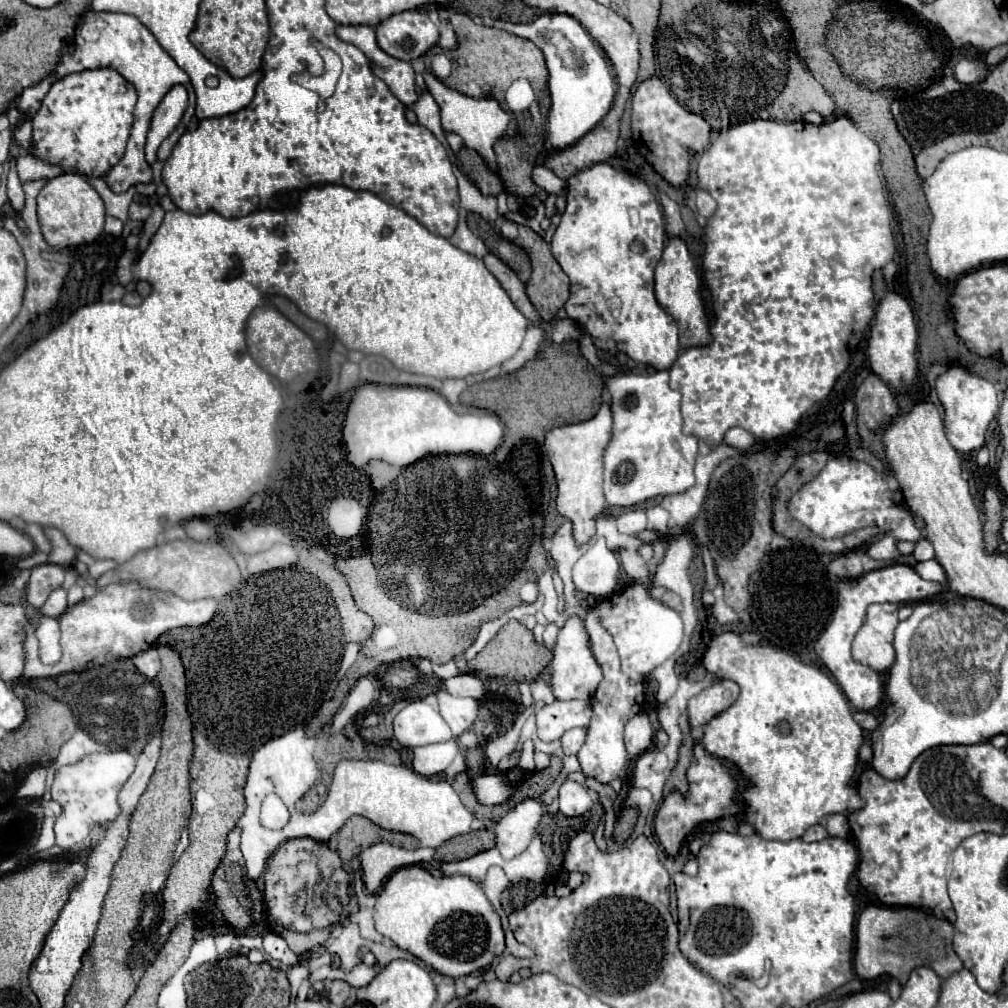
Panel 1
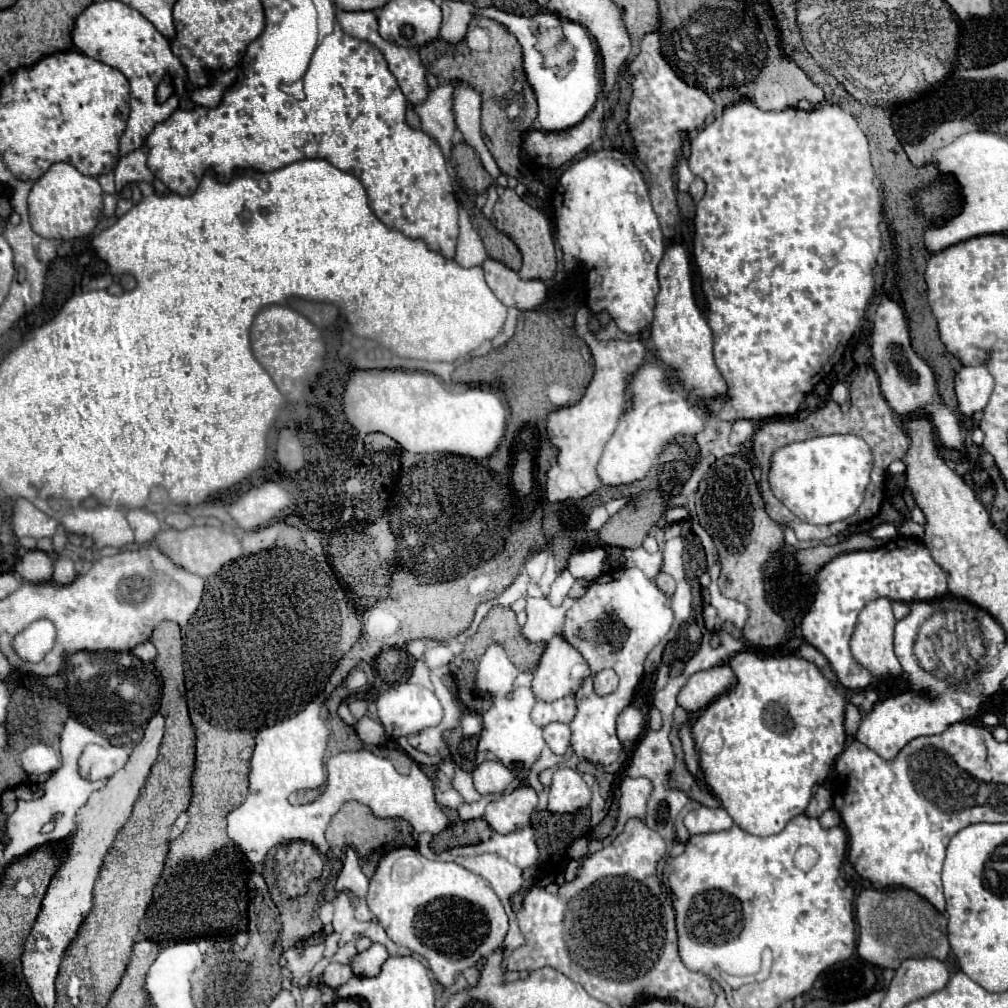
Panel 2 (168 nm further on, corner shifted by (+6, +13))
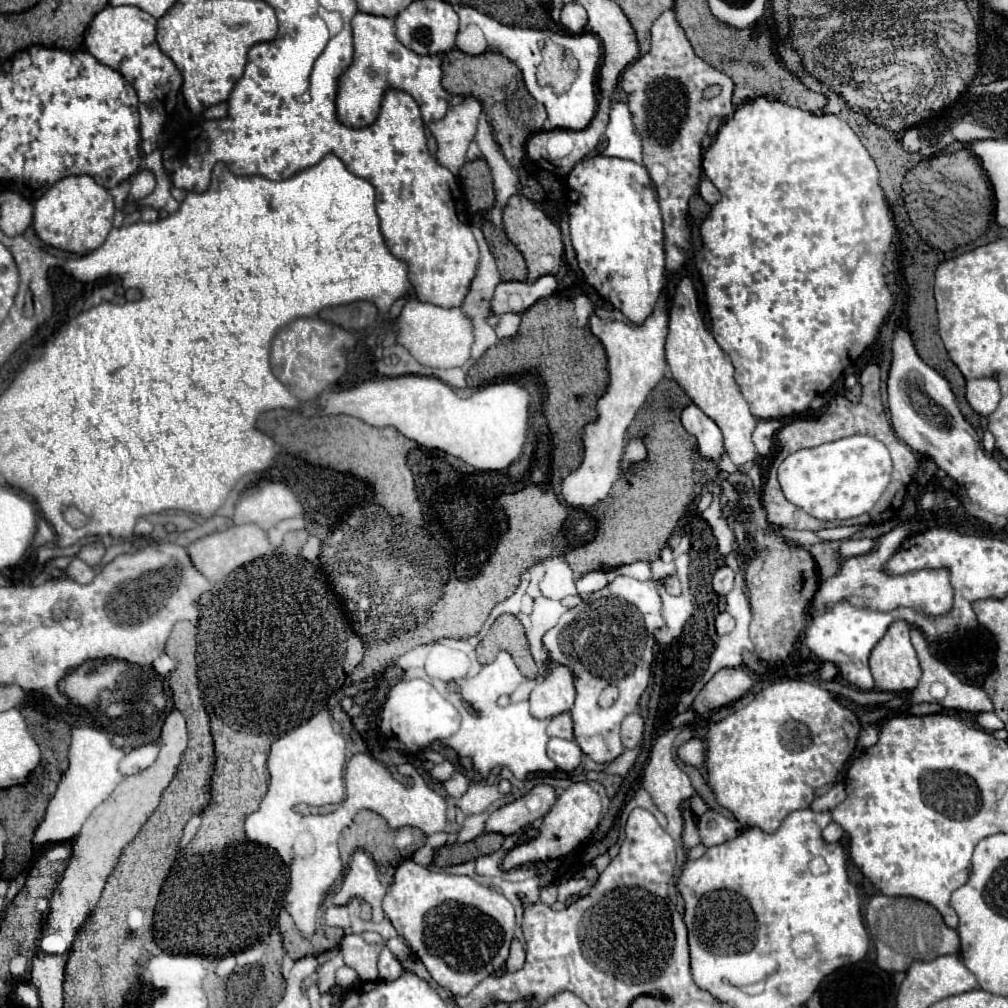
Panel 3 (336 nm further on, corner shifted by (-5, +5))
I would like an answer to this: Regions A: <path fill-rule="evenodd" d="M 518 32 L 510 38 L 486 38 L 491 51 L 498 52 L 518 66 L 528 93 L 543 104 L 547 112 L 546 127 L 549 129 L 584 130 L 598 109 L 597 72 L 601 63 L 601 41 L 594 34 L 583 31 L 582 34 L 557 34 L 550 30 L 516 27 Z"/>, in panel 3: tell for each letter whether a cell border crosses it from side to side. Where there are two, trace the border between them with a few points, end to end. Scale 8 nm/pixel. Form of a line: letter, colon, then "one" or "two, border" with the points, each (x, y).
A: one

